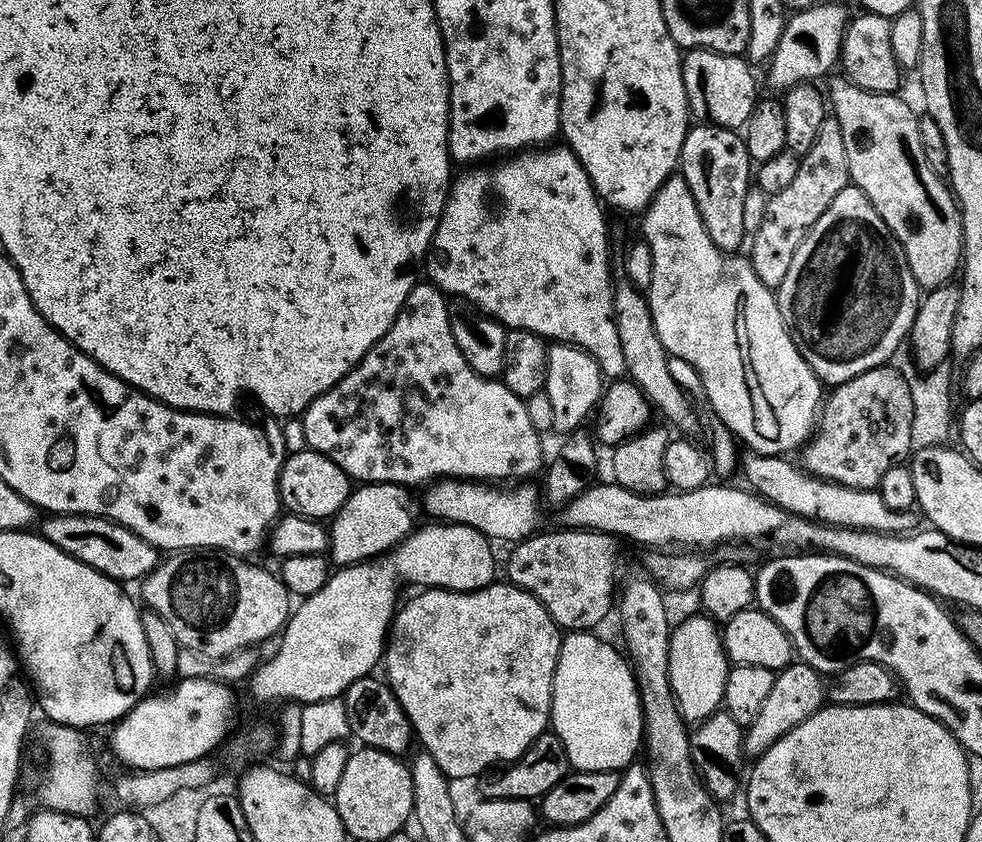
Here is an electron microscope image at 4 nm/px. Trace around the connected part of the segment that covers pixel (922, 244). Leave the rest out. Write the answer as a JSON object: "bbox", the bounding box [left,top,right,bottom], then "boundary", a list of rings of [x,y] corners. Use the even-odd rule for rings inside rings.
{"bbox":[826,74,964,289],"boundary":[[[843,74],[836,75],[827,81],[829,84],[828,88],[826,87],[826,96],[830,101],[831,115],[838,122],[838,126],[842,126],[842,138],[846,141],[849,181],[855,188],[862,190],[862,194],[870,198],[874,210],[882,214],[882,222],[886,222],[894,238],[898,238],[906,254],[910,274],[914,274],[921,289],[937,288],[949,283],[962,268],[964,239],[960,225],[960,210],[951,187],[942,179],[941,173],[935,172],[930,162],[926,162],[926,154],[922,154],[922,138],[918,138],[917,113],[912,113],[911,106],[906,101],[899,100],[899,95],[890,92],[871,92],[850,82]]]}

